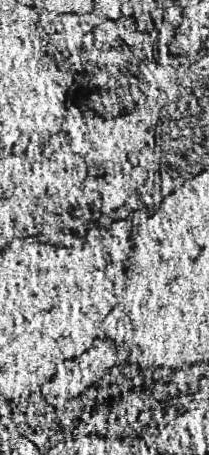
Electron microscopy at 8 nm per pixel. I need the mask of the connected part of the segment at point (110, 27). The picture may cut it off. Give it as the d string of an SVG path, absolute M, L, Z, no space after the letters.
M101 21L101 25L97 25L97 29L95 29L95 39L101 45L109 45L109 47L115 45L119 41L117 23L115 21Z

